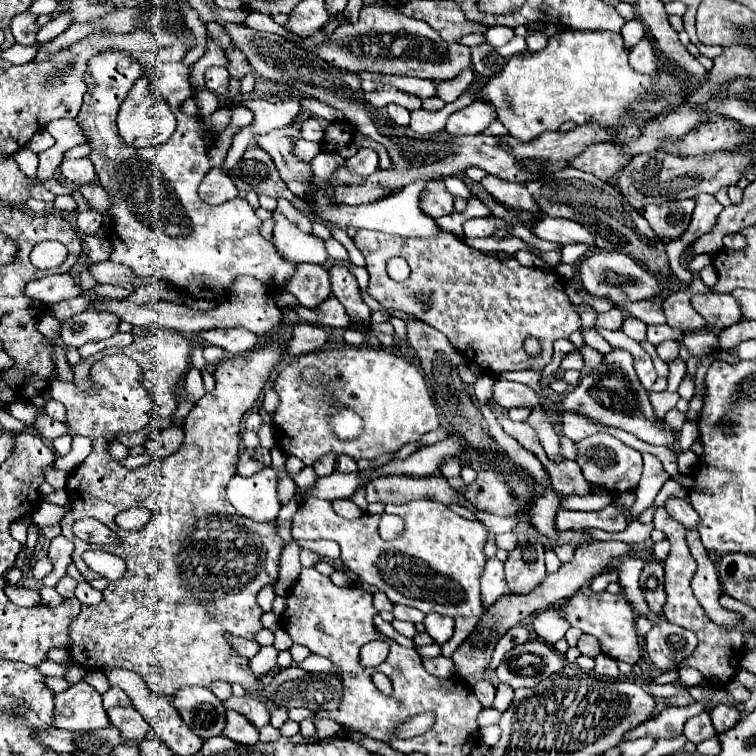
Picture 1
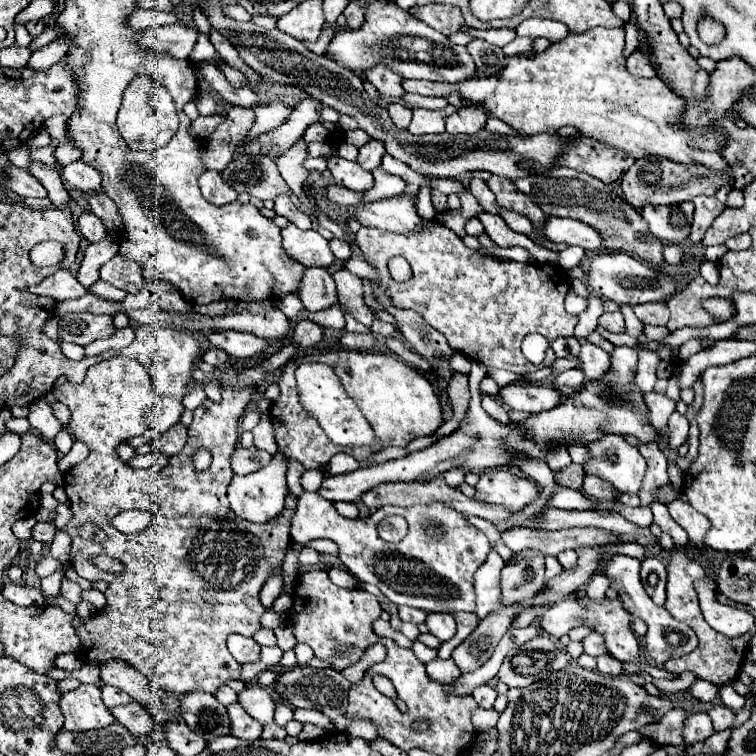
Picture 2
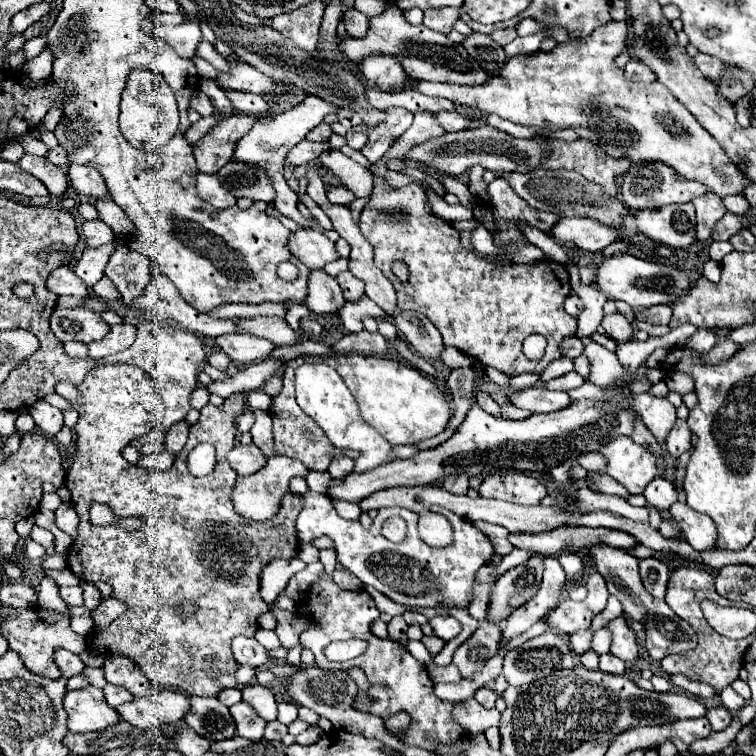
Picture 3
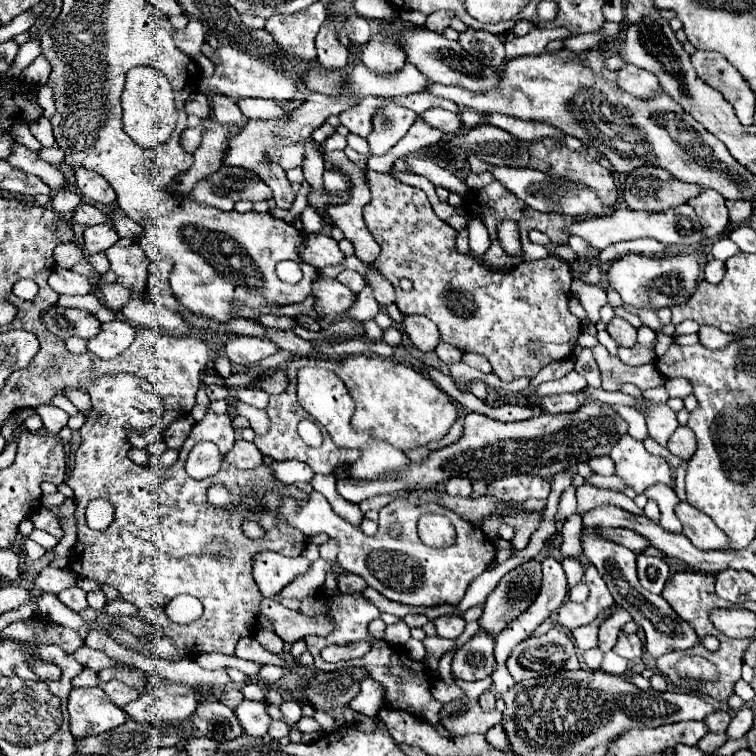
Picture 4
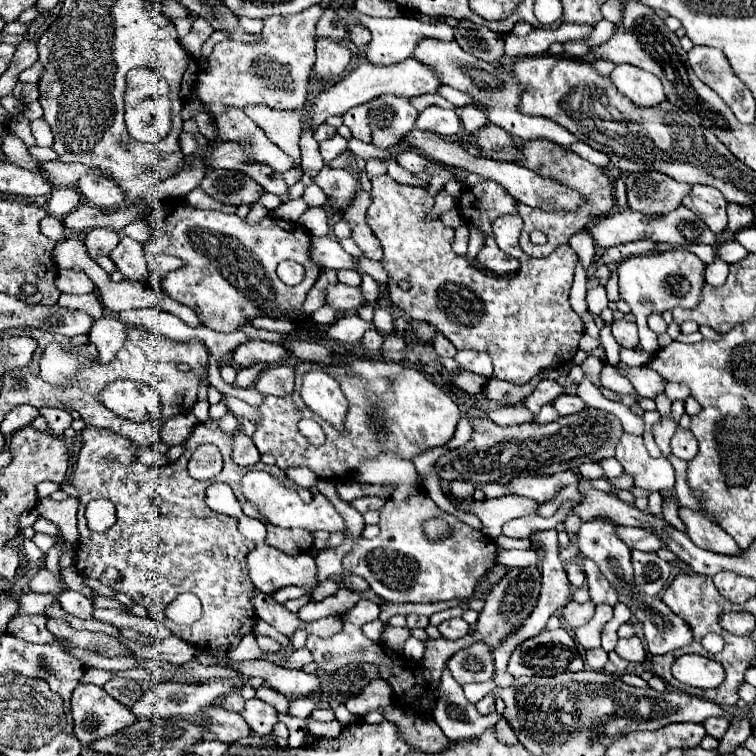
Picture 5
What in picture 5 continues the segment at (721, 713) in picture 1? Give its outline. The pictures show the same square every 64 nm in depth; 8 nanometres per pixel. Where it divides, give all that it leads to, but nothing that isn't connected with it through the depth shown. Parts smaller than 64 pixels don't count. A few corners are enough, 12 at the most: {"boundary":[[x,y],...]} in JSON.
{"boundary":[[724,716],[704,720],[704,728],[710,736],[722,738],[730,720]]}

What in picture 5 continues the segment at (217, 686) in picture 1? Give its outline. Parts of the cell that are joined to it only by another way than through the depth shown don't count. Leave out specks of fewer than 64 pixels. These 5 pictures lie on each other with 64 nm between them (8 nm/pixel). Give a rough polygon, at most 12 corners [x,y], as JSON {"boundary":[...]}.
{"boundary":[[230,692],[220,700],[226,710],[240,712],[244,698],[240,692]]}

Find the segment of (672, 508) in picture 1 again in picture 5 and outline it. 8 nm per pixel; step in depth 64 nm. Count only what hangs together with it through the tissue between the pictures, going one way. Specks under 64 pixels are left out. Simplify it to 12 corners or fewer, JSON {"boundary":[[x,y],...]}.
{"boundary":[[702,512],[678,516],[698,548],[736,556],[738,544]]}

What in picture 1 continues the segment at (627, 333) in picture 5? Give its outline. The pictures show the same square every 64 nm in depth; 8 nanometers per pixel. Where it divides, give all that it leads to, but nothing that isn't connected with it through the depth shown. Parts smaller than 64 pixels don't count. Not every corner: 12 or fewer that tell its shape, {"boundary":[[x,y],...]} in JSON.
{"boundary":[[618,308],[598,314],[596,328],[620,330],[622,312]]}

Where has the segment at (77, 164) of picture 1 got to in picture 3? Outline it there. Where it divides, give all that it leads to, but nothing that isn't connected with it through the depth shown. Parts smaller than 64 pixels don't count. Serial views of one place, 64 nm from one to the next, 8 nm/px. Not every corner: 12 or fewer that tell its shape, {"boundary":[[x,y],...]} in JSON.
{"boundary":[[70,164],[68,182],[90,200],[108,196],[92,166]]}

